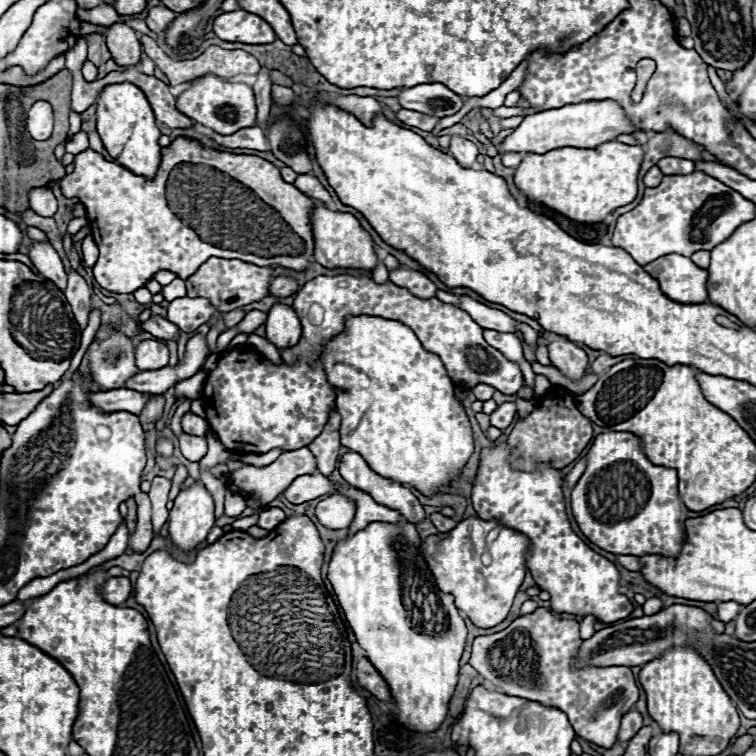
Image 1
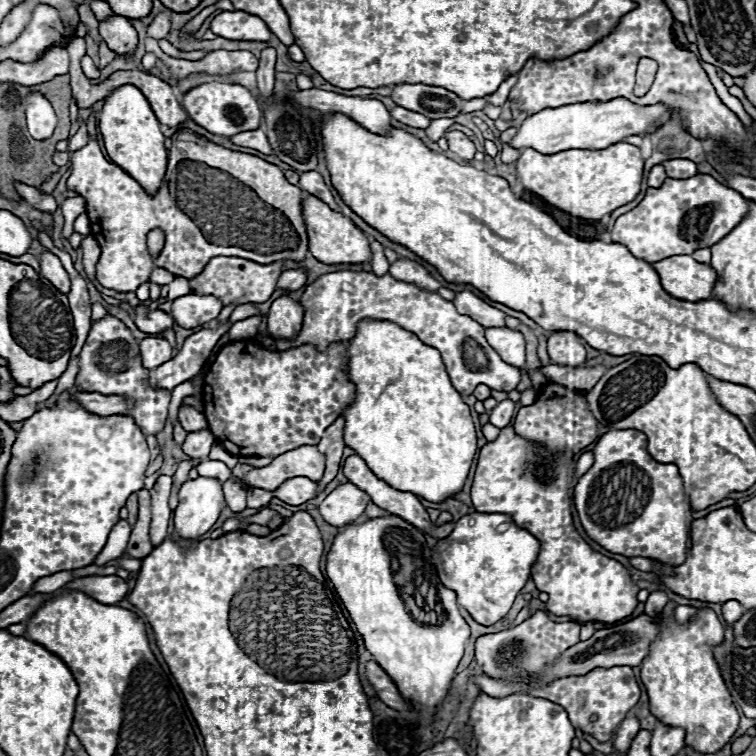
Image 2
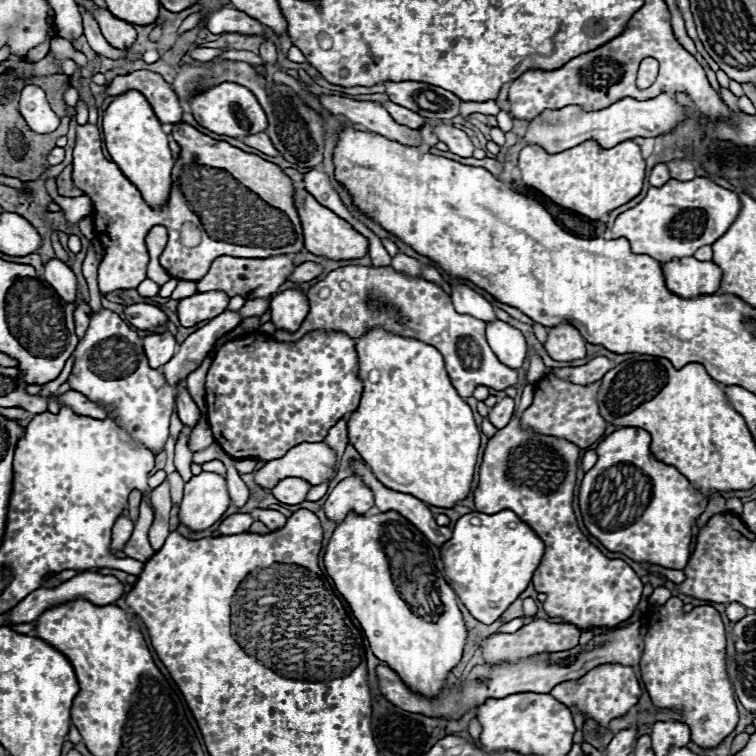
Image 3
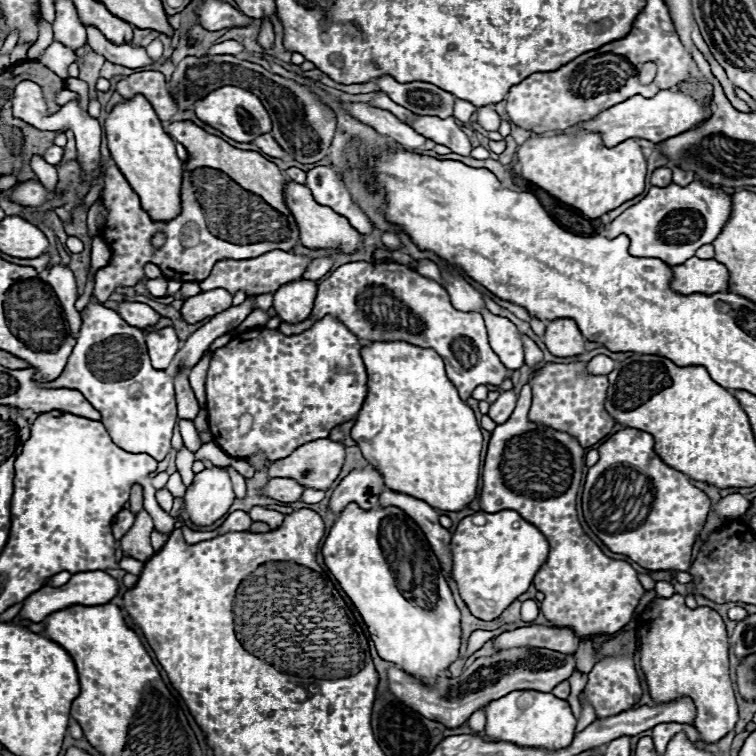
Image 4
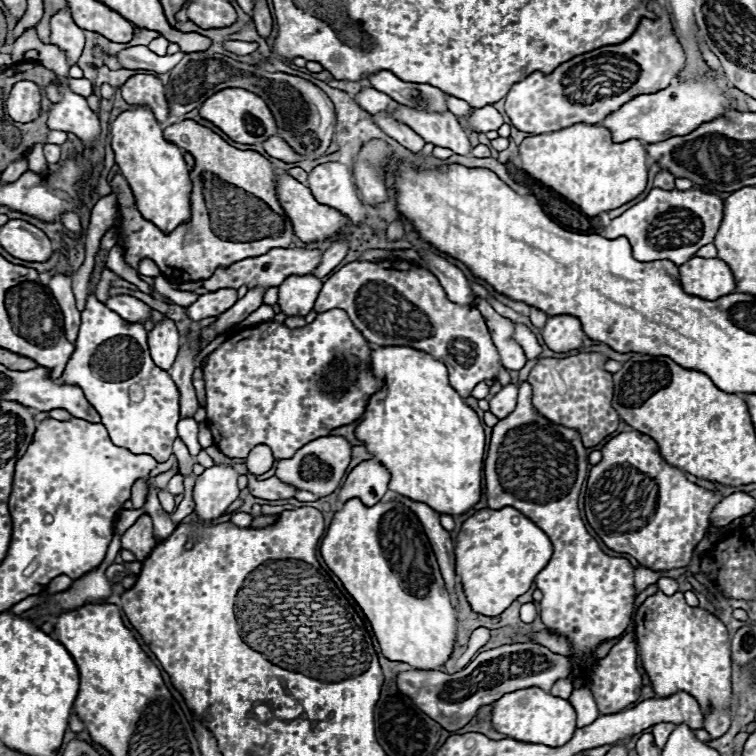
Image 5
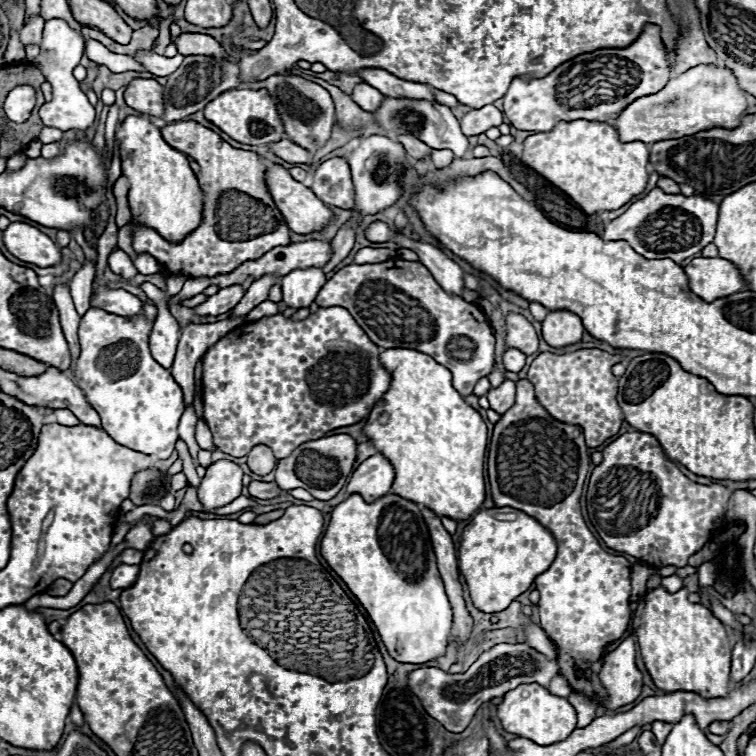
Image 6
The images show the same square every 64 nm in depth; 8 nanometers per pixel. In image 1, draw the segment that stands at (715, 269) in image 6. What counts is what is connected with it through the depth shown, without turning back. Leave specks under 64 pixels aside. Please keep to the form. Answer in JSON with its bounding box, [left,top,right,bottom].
[644,254,708,304]

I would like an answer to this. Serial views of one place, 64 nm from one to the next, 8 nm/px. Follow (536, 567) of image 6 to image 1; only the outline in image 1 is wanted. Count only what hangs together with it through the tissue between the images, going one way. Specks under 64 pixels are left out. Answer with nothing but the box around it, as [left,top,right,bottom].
[422,516,530,628]

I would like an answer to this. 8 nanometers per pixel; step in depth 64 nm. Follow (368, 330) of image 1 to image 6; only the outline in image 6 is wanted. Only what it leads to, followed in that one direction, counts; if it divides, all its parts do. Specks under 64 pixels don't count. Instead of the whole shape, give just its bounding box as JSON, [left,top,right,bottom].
[364,348,488,522]

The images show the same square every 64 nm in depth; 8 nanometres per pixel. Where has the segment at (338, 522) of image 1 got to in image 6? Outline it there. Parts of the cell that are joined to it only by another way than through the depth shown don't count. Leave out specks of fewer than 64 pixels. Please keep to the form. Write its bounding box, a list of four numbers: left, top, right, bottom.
[348,454,394,502]

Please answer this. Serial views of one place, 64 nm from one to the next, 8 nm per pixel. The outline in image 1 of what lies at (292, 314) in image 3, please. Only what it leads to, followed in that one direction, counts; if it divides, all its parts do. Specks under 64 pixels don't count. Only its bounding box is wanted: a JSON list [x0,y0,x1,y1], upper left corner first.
[266,304,302,348]

